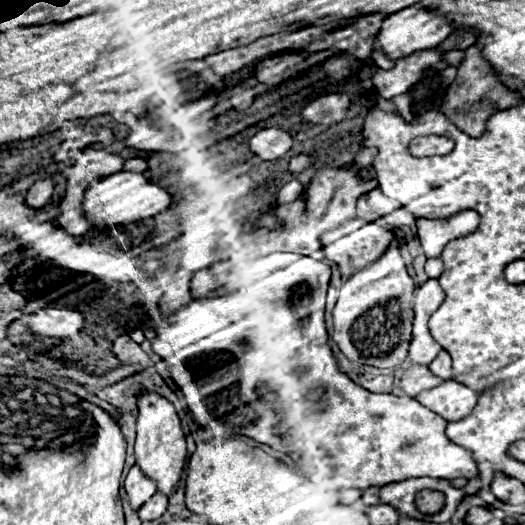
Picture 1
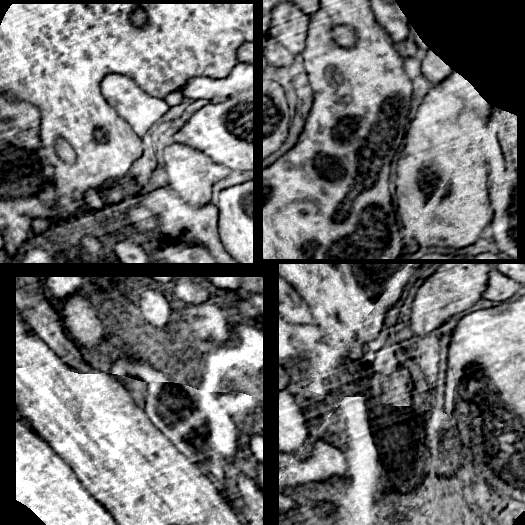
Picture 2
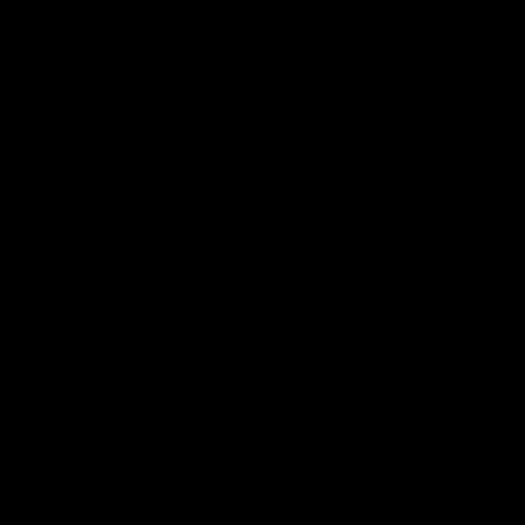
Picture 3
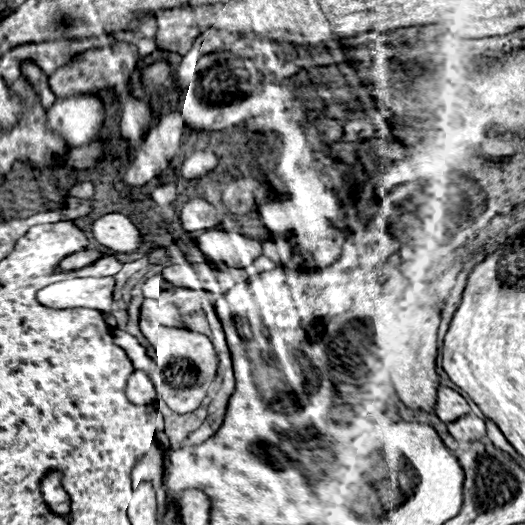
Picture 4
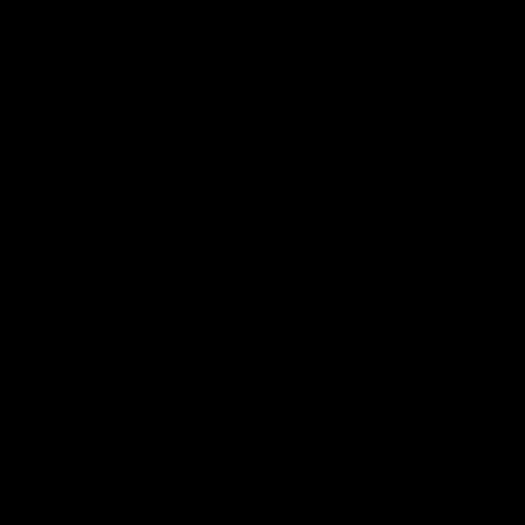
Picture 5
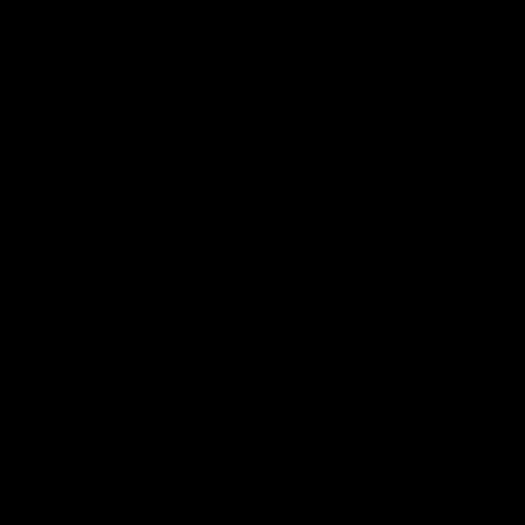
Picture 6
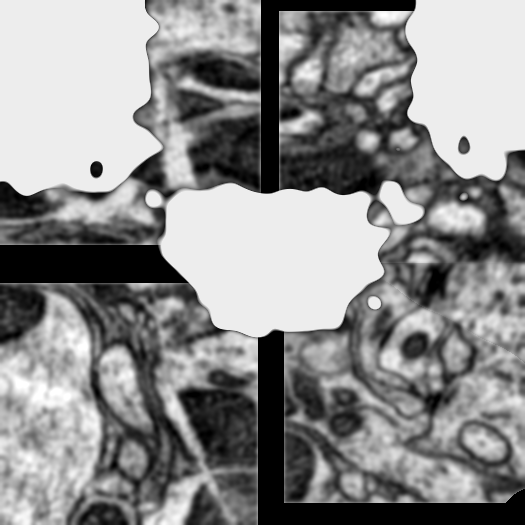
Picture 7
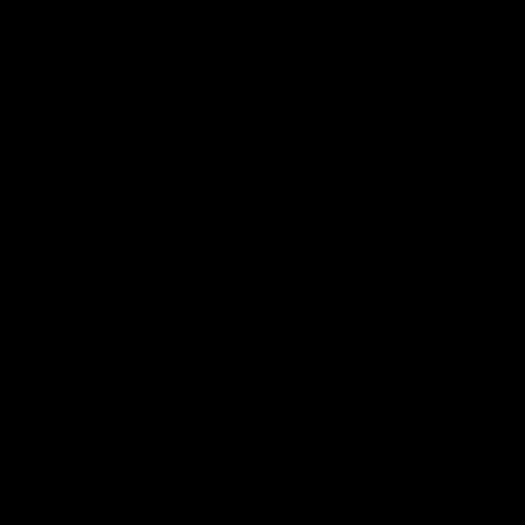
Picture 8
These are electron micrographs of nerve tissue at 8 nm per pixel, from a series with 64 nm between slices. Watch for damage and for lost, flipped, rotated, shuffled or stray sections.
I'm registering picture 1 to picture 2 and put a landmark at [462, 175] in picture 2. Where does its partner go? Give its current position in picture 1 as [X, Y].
[245, 515]

